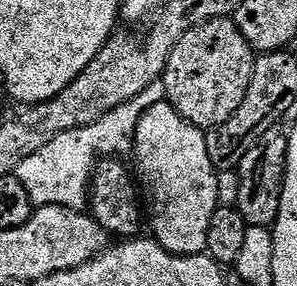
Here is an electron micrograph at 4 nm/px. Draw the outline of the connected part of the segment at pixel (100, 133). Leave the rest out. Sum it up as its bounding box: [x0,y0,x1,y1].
[16,80,166,210]

